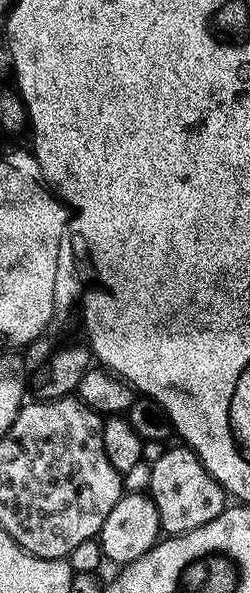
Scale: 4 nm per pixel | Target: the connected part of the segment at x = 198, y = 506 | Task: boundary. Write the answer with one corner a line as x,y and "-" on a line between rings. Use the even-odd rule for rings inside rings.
177,444
171,449
170,446
163,448
160,459
150,466
152,483
148,495
154,500
161,532
166,535
181,535
196,527
204,527
204,523
212,523
212,519
228,507
228,494
222,484
202,466
202,461
189,445

